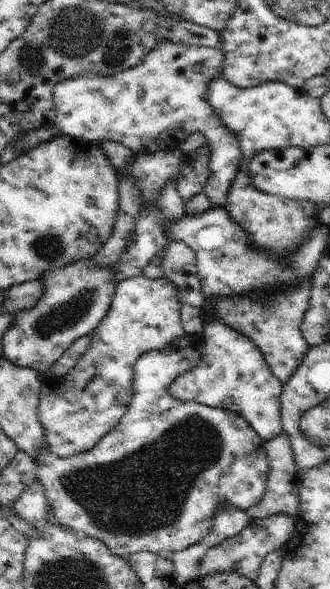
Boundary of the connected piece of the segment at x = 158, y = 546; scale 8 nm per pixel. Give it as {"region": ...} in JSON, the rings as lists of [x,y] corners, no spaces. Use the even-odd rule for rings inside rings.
{"region":[[[194,333],[179,336],[173,340],[169,347],[163,349],[154,349],[142,354],[142,356],[134,363],[135,372],[133,380],[132,400],[128,405],[126,414],[121,418],[118,426],[115,426],[96,446],[93,450],[76,456],[61,459],[52,452],[40,451],[37,459],[34,459],[36,466],[37,481],[42,484],[45,489],[46,502],[48,510],[52,511],[54,518],[59,521],[59,526],[68,526],[70,530],[74,530],[78,535],[89,536],[101,540],[112,553],[126,558],[128,560],[133,554],[148,551],[149,553],[167,553],[173,554],[178,551],[186,550],[188,547],[199,543],[213,528],[213,519],[220,511],[225,509],[240,509],[245,511],[247,508],[253,507],[262,500],[267,487],[267,478],[269,473],[269,460],[265,447],[265,440],[262,440],[254,429],[248,424],[248,421],[238,413],[228,409],[218,407],[209,407],[198,403],[181,403],[179,400],[172,398],[167,393],[167,386],[177,379],[182,373],[190,370],[192,366],[197,365],[202,356],[202,349],[205,347],[203,341],[203,333]]]}

